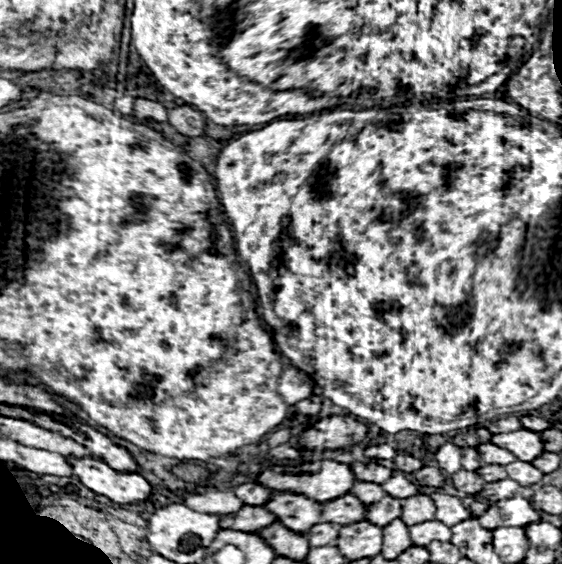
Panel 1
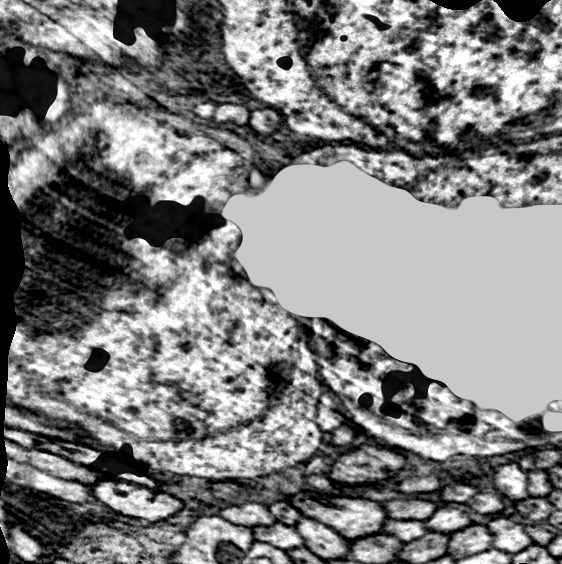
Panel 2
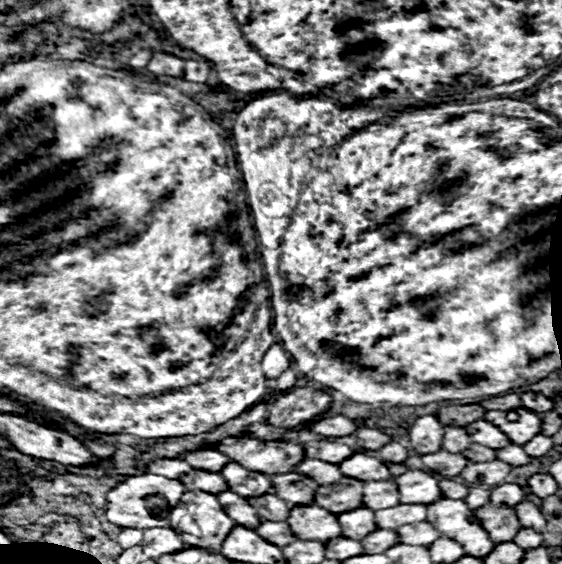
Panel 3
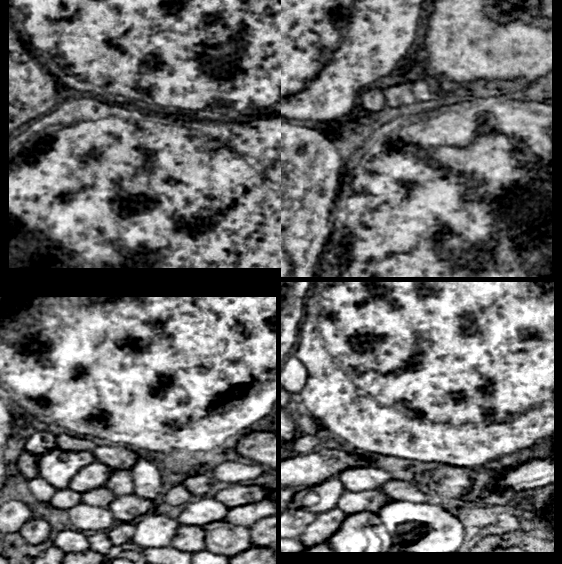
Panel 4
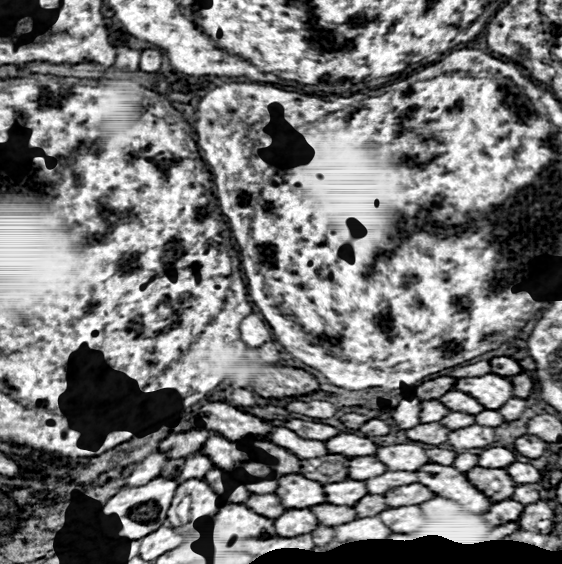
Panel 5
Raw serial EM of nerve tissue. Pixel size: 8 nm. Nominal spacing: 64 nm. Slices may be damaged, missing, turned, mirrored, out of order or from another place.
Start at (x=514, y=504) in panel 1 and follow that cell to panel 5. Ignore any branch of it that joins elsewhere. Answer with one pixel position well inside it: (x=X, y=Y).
(x=499, y=457)

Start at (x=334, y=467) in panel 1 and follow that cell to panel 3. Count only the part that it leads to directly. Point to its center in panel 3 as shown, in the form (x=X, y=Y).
(x=273, y=458)

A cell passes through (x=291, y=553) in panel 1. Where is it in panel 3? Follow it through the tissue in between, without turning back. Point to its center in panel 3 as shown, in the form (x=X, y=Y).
(x=237, y=505)

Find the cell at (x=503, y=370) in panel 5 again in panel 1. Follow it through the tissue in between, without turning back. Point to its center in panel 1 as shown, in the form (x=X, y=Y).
(x=530, y=423)

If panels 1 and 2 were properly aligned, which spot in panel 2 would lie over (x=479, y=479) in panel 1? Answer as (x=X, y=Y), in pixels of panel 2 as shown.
(x=551, y=506)

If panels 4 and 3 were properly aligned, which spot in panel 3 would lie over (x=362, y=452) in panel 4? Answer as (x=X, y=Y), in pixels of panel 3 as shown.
(x=199, y=436)

